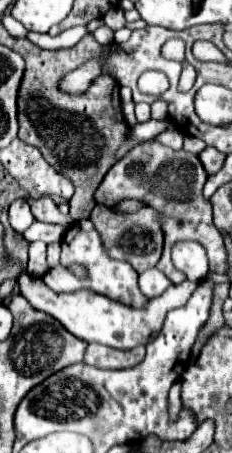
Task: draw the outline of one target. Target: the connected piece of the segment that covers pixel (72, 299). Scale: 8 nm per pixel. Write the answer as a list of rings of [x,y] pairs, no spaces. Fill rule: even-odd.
[[[21,274],[17,278],[19,284],[19,292],[25,296],[25,300],[35,308],[41,310],[49,316],[53,316],[55,320],[59,320],[73,336],[85,340],[85,342],[97,342],[97,344],[105,344],[111,348],[121,348],[121,350],[129,350],[135,348],[139,344],[147,344],[151,338],[155,338],[165,322],[165,316],[169,310],[183,306],[191,294],[195,292],[195,288],[199,286],[199,282],[189,282],[185,280],[183,284],[171,284],[161,296],[151,298],[149,304],[141,310],[123,306],[115,300],[109,300],[97,292],[91,290],[75,290],[75,292],[53,292],[51,288],[45,286],[45,282],[39,276],[31,276],[31,274]]]

